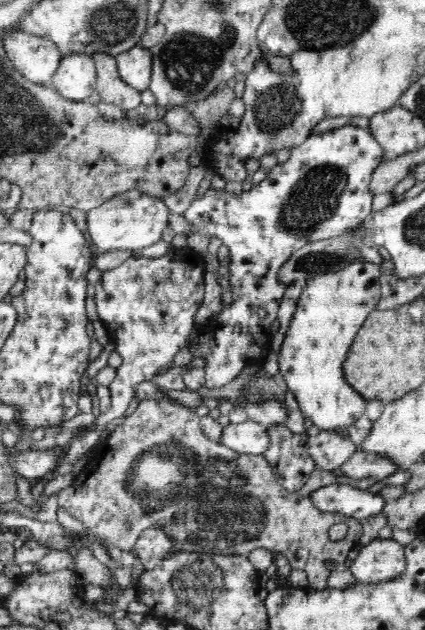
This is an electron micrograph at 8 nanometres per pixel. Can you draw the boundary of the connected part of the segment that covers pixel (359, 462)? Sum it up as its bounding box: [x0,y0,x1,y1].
[340,450,398,480]

